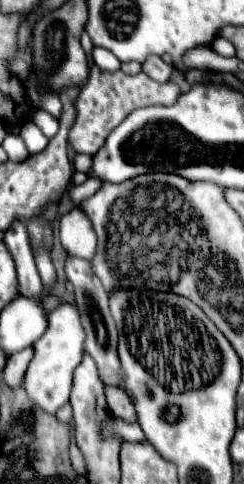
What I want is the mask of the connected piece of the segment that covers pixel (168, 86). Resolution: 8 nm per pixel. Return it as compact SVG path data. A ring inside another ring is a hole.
M96 66L90 72L88 82L82 86L80 96L76 100L76 110L78 110L78 118L68 134L68 140L72 142L76 152L94 156L100 146L104 144L104 140L108 138L108 134L136 108L144 108L144 106L154 106L154 104L172 104L178 98L180 90L176 84L166 82L160 84L152 78L148 78L144 72L136 74L136 76L128 76L122 70L116 72L102 72Z

